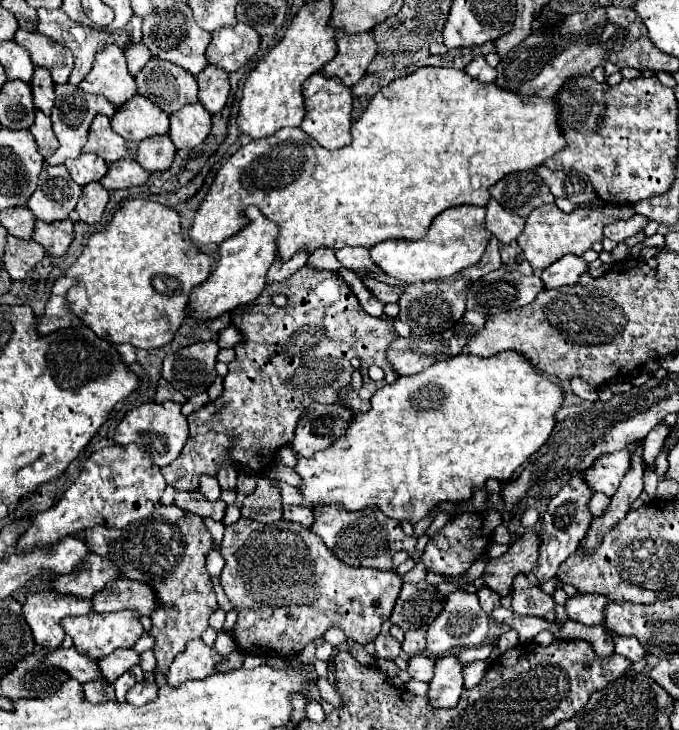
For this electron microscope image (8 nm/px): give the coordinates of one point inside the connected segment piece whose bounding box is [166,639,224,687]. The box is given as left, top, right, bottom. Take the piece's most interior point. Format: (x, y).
(198, 660)

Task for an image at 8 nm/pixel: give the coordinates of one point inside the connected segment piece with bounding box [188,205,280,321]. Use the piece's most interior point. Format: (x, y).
(239, 277)

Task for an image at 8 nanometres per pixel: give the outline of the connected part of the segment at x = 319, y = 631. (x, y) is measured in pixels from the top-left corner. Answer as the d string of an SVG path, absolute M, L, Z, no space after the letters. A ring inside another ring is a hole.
M240 517L234 525L226 527L222 541L222 557L226 565L220 575L226 597L232 601L238 613L238 623L232 629L232 639L244 653L254 653L262 657L292 657L298 655L310 641L324 637L332 627L346 633L348 639L366 645L372 643L382 623L392 613L394 601L402 589L402 575L396 571L378 571L366 567L352 567L336 559L336 555L322 543L322 539L308 527L280 519L270 525L256 523L254 519Z

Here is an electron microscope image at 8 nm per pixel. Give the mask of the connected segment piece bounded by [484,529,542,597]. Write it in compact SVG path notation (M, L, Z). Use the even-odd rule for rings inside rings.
M528 529L518 541L510 545L510 549L502 557L488 561L484 583L492 587L496 593L500 593L502 597L508 595L516 575L530 573L536 567L540 543L542 543L540 535Z

